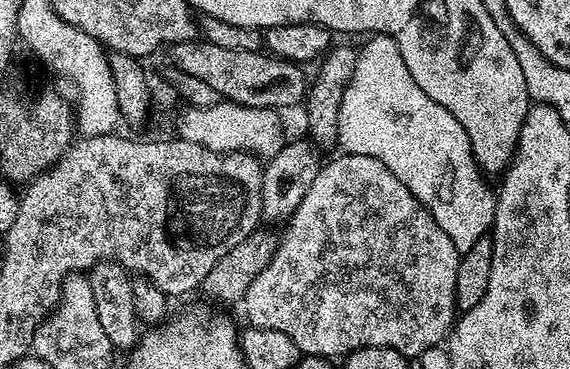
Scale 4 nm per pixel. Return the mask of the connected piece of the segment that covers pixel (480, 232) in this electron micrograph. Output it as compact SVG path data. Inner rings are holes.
M377 33L364 41L367 42L363 50L358 50L355 70L347 80L341 99L338 148L353 155L369 155L385 163L385 167L389 167L389 171L393 171L393 175L397 175L397 179L401 179L401 183L413 191L416 199L426 205L437 227L441 227L441 231L453 239L453 247L457 247L461 255L469 251L477 239L490 234L491 226L495 223L496 190L487 186L488 178L475 160L465 127L461 127L461 123L457 123L457 119L453 119L453 115L449 115L441 103L433 103L433 99L429 99L429 95L425 95L425 91L413 83L413 75L409 75L409 67L405 67L405 59L401 59L392 37Z

